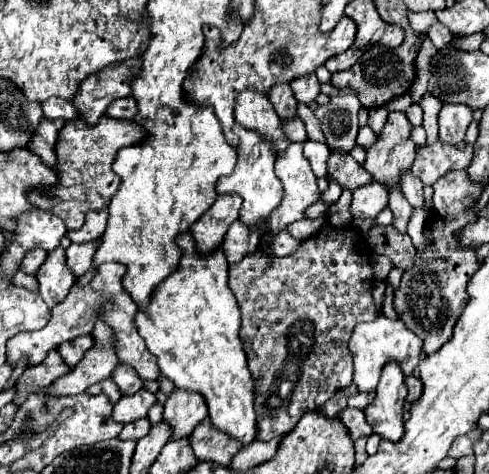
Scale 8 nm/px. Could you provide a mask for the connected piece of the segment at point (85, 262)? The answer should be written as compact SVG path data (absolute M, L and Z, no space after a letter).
M99 241L97 243L83 243L83 245L71 245L69 247L69 267L73 269L73 273L79 277L83 275L91 263L93 263L93 255L99 247Z

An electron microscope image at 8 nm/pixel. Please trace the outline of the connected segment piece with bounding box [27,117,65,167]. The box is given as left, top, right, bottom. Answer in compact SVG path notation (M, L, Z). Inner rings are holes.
M43 117L43 123L39 123L37 131L35 131L35 139L31 139L31 149L35 155L39 155L43 159L43 163L47 163L49 167L55 167L55 141L59 135L59 129L65 125L63 119L47 119Z

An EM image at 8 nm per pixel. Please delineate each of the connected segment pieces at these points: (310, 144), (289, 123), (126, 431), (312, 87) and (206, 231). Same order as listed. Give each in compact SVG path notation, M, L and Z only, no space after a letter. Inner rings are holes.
M305 141L305 157L311 163L311 169L317 177L325 177L327 175L327 159L329 159L329 147L325 143L315 143L315 141Z
M299 117L295 119L285 119L281 121L281 127L283 127L283 133L287 135L287 139L293 143L293 141L299 141L303 143L307 139L307 133L305 133L305 125Z
M143 417L143 419L135 421L135 423L125 425L119 437L121 437L121 439L141 439L143 435L149 433L149 429L151 429L151 423L149 423L147 417Z
M303 75L303 79L293 79L291 89L295 93L295 99L309 105L315 101L315 97L319 95L319 81L315 75Z
M219 195L219 199L193 223L191 233L201 253L211 253L221 245L229 225L239 219L239 209L239 195Z

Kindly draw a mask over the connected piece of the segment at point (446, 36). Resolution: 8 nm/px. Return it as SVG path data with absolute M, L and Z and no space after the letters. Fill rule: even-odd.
M435 21L435 23L429 27L427 37L433 41L433 45L435 45L437 49L443 49L443 47L453 39L451 31L449 31L447 27L443 27L443 23L439 23L439 21Z

